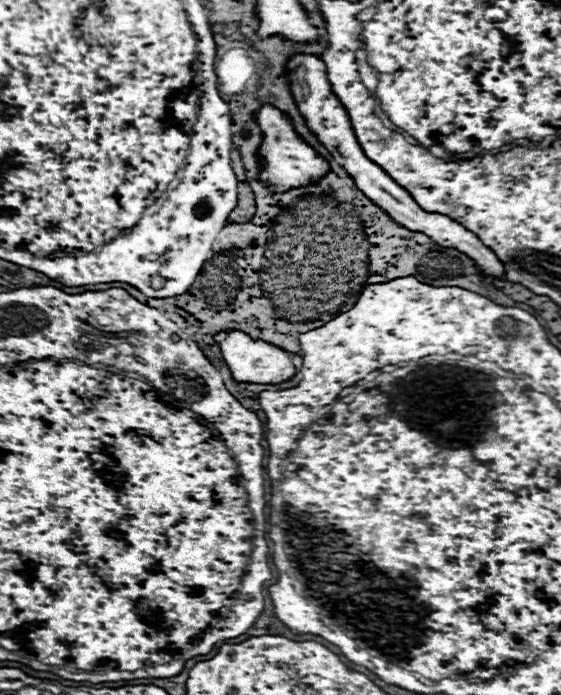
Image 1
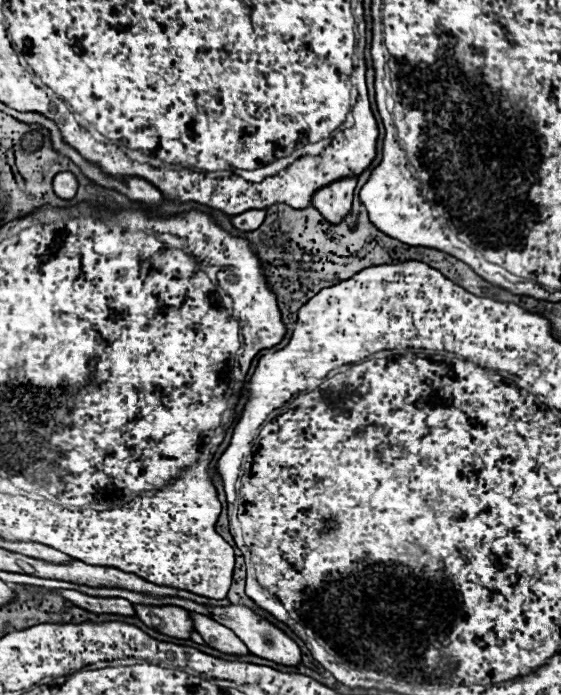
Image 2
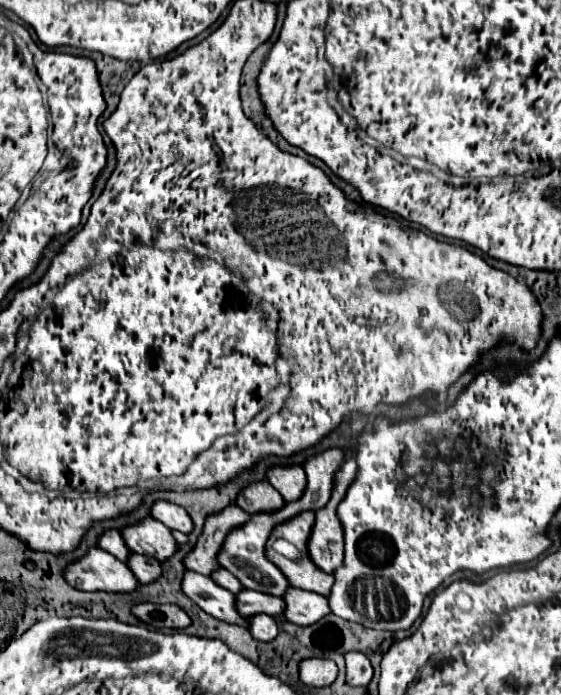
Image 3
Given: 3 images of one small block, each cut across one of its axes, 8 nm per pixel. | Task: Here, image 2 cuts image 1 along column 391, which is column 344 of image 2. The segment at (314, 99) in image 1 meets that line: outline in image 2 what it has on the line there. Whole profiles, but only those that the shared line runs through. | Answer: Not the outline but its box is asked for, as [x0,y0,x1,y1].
[312,178,356,224]

